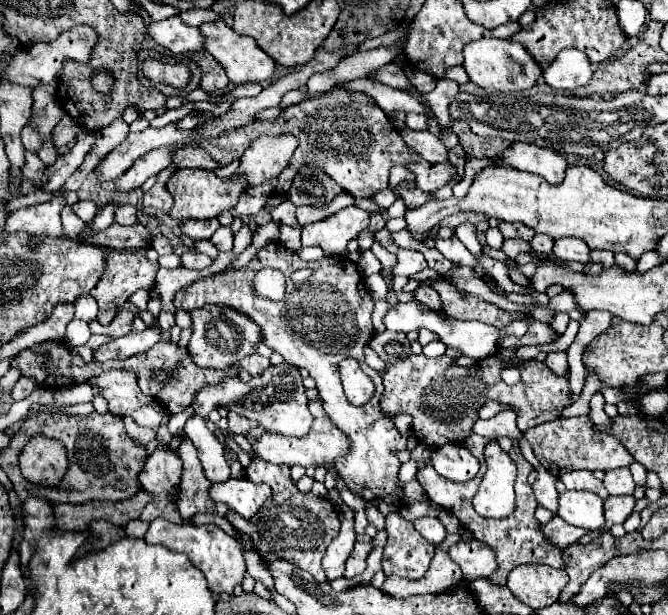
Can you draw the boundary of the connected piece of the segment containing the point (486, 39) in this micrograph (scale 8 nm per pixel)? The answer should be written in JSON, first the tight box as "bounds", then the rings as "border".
{"bounds":[463,36,541,92],"border":[[[483,36],[481,40],[467,44],[463,48],[463,68],[469,76],[469,80],[481,88],[493,88],[499,92],[519,92],[529,90],[535,86],[537,78],[541,76],[541,66],[533,60],[533,56],[517,42],[513,40],[499,40],[491,36]]]}

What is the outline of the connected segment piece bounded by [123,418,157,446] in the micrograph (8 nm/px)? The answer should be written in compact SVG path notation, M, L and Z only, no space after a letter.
M125 418L123 422L125 422L125 432L127 432L127 436L129 436L133 442L141 444L141 446L147 446L147 444L149 444L149 440L153 440L153 438L155 438L155 434L157 434L155 430L151 432L149 428L143 428L143 426L135 424L131 418Z

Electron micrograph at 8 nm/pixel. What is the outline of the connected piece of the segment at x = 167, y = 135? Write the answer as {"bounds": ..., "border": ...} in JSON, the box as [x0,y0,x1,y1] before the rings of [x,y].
{"bounds":[95,124,195,182],"border":[[[167,124],[165,128],[149,126],[139,134],[129,132],[129,136],[113,152],[109,152],[109,156],[105,156],[105,160],[101,160],[101,164],[95,168],[97,178],[99,182],[117,180],[125,170],[131,168],[131,164],[135,164],[135,160],[139,160],[147,152],[177,142],[191,144],[191,140],[195,140],[195,134],[191,130],[177,130],[175,124]]]}

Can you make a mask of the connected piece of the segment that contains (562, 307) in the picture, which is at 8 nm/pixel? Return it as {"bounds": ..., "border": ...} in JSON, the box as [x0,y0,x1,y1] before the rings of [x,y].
{"bounds":[547,290,583,312],"border":[[[565,290],[557,296],[553,296],[551,304],[547,308],[555,310],[555,312],[571,312],[571,310],[583,312],[583,308],[577,308],[577,300],[573,300],[573,292],[565,292]]]}

